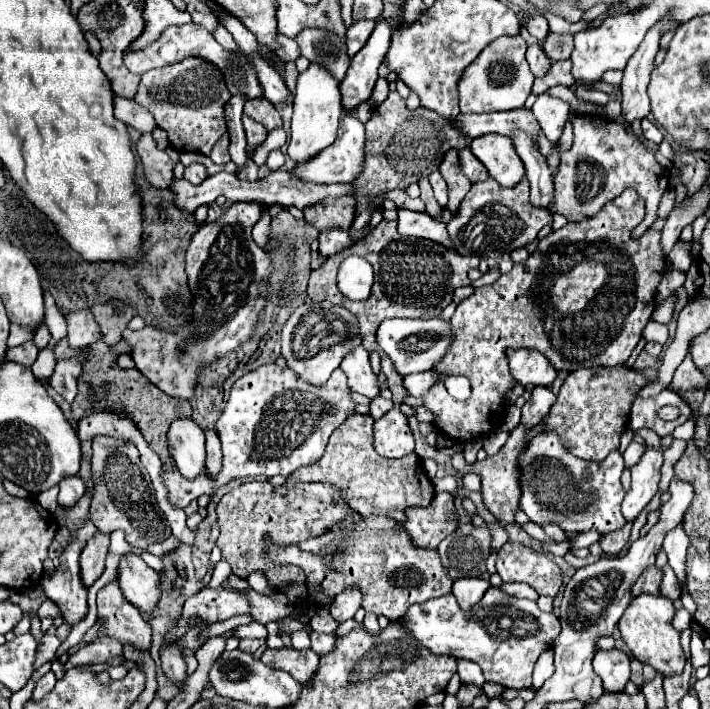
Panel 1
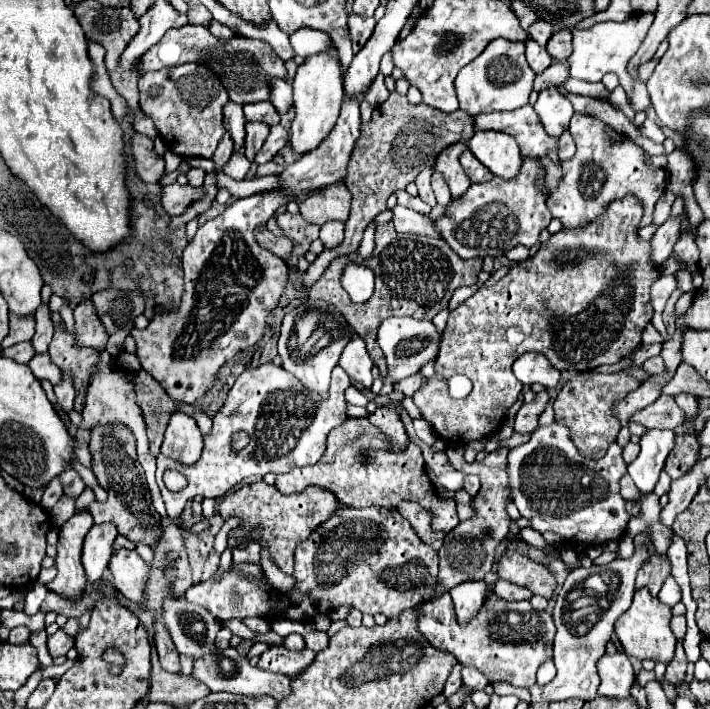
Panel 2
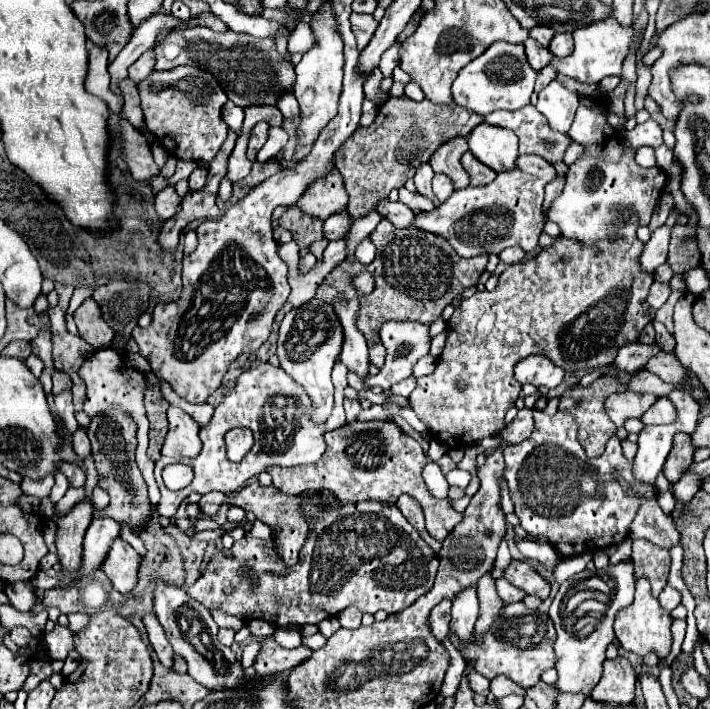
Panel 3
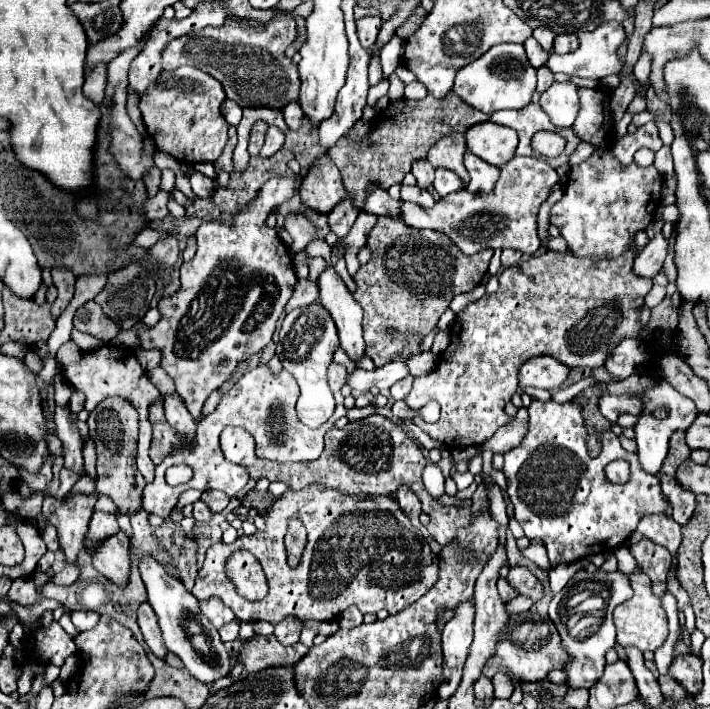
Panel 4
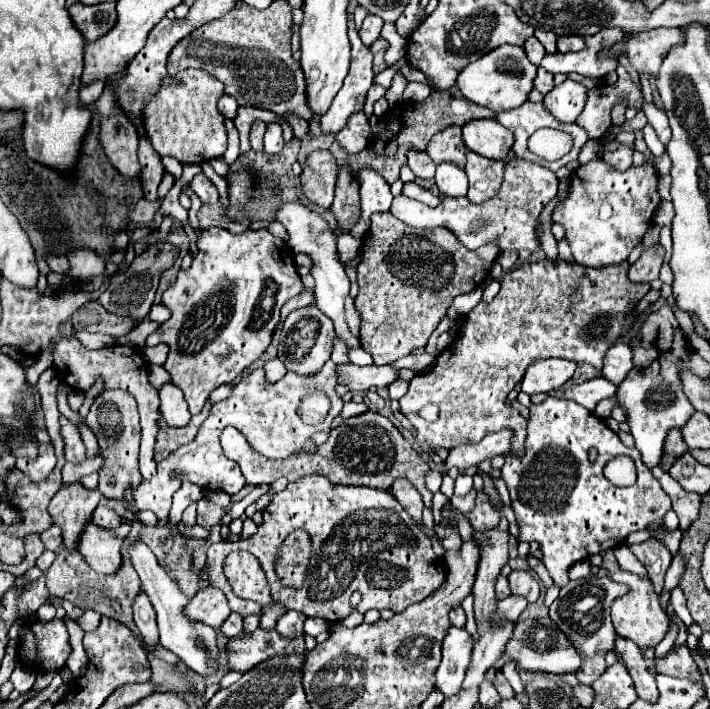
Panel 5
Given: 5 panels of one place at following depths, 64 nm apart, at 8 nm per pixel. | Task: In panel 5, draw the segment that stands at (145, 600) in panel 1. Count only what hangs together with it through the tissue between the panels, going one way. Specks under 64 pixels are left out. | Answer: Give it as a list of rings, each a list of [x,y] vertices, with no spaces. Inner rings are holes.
[[[90,520],[78,538],[76,550],[82,554],[82,558],[92,570],[102,574],[114,574],[120,566],[120,546],[128,532],[130,522],[124,522],[114,530],[102,530]]]

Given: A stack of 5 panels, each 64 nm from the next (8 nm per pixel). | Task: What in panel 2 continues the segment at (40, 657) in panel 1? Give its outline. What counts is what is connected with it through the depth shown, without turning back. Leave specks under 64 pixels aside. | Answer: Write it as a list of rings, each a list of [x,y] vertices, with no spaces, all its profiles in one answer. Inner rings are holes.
[[[58,628],[56,634],[48,636],[48,652],[52,658],[58,658],[58,656],[66,656],[66,652],[74,646],[74,638],[68,636],[62,628]]]

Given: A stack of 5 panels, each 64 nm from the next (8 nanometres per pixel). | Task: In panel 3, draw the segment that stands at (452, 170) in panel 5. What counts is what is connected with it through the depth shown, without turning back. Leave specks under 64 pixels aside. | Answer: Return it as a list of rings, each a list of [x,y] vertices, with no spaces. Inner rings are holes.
[[[436,174],[432,180],[432,186],[434,186],[434,194],[438,202],[444,202],[454,192],[454,184],[450,182],[450,176],[446,174]]]

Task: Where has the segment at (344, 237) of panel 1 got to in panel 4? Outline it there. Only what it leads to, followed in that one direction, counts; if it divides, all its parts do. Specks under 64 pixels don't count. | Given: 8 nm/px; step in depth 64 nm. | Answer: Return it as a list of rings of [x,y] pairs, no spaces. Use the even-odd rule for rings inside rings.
[[[344,198],[342,202],[338,202],[338,206],[334,206],[334,210],[328,214],[328,224],[330,224],[330,230],[338,236],[338,238],[344,238],[352,224],[356,222],[360,210],[354,210],[354,198]]]

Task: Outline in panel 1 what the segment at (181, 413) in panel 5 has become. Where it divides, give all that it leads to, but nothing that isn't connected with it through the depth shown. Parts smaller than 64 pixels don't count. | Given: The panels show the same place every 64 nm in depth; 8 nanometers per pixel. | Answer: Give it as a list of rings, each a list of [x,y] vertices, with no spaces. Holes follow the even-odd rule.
[[[176,418],[168,430],[168,450],[186,478],[196,478],[204,468],[204,432],[192,418]]]

